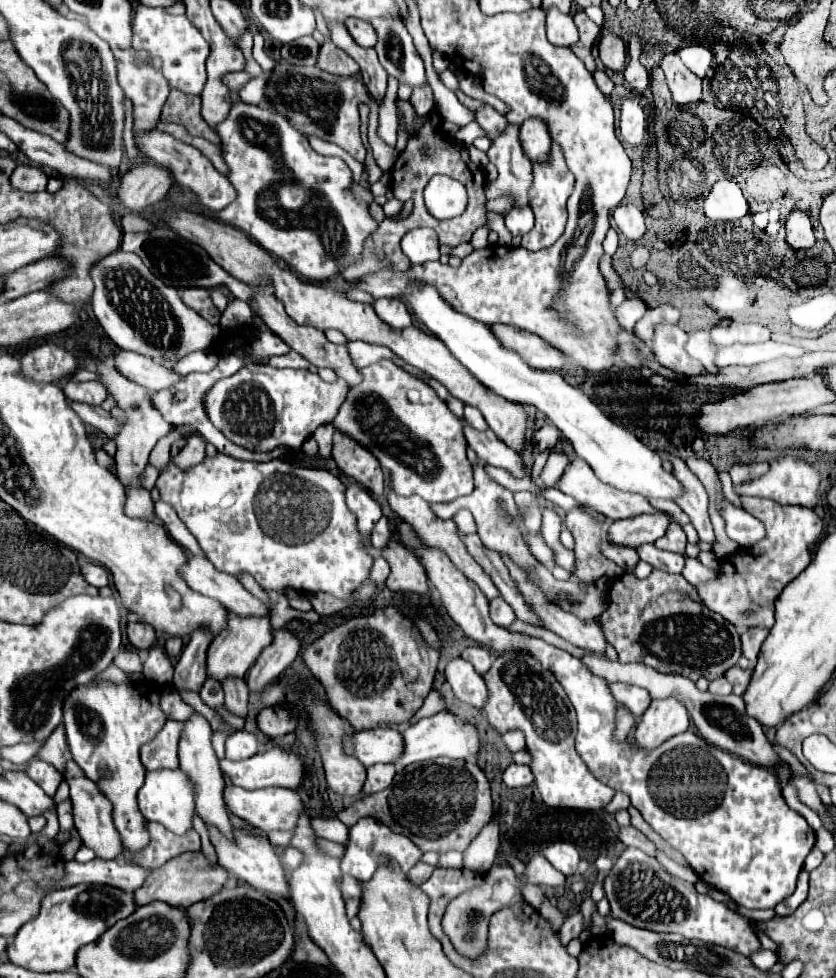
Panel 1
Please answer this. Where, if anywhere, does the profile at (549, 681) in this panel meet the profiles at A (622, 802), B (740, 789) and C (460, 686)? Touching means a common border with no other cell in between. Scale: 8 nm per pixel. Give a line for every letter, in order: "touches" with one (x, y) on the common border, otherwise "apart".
A: touches (610, 800)
B: touches (573, 707)
C: touches (487, 690)

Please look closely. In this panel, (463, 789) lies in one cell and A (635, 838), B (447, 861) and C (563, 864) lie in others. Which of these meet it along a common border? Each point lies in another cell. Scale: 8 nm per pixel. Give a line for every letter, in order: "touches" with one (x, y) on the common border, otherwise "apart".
A: apart
B: touches (451, 849)
C: apart

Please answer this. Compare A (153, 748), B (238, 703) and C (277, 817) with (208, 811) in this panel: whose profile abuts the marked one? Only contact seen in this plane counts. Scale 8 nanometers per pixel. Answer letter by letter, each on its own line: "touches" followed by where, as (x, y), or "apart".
A: touches (178, 746)
B: apart
C: touches (224, 800)

